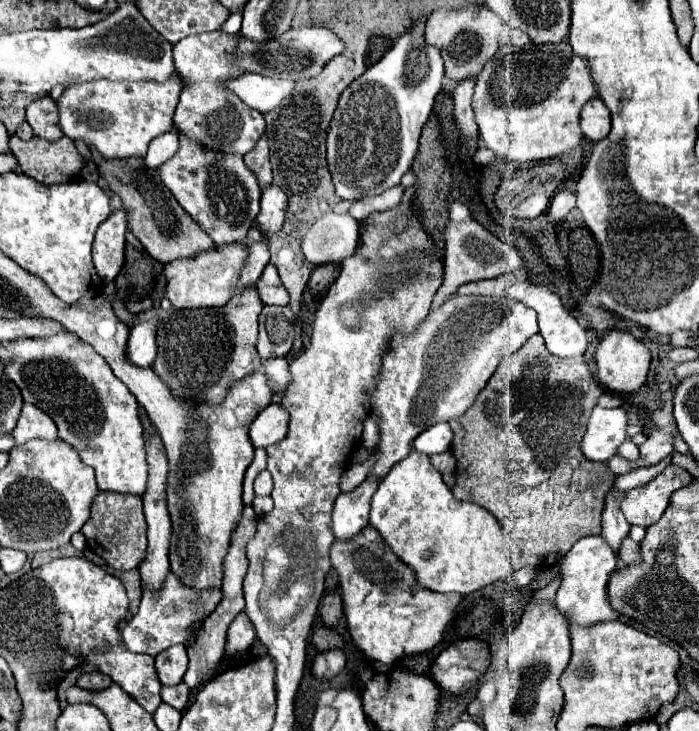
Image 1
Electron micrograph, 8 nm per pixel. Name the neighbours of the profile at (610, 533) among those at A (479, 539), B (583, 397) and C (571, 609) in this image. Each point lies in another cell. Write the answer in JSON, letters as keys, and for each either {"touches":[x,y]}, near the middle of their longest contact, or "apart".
{"A":"apart","B":{"touches":[601,515]},"C":{"touches":[609,545]}}

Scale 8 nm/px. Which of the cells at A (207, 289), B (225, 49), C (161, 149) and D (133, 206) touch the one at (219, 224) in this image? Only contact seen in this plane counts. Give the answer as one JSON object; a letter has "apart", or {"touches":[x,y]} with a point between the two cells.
{"A":{"touches":[229,243]},"B":{"touches":[209,149]},"C":{"touches":[173,154]},"D":{"touches":[183,207]}}

